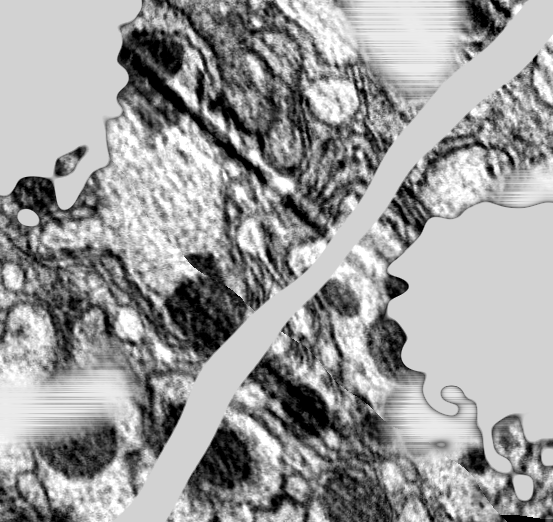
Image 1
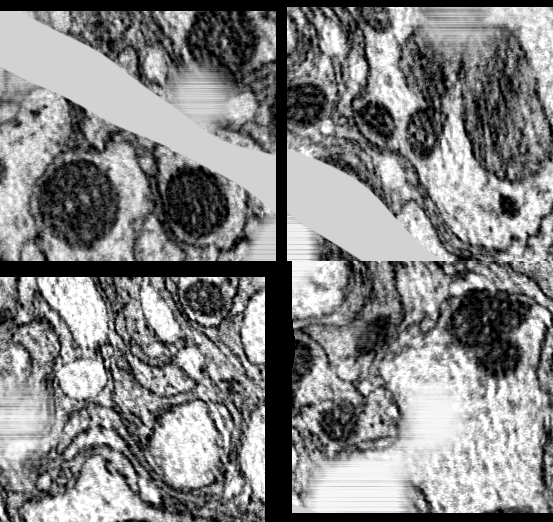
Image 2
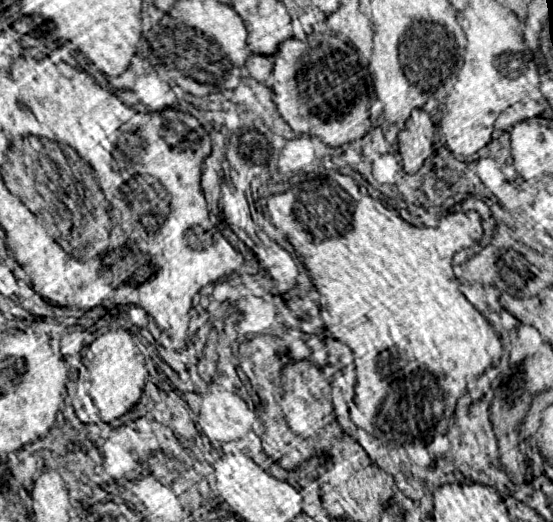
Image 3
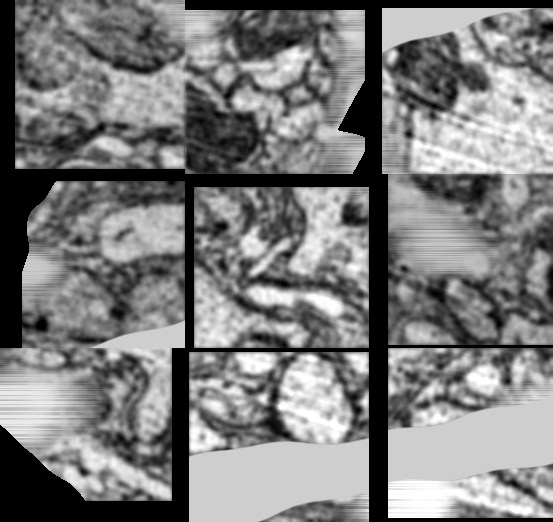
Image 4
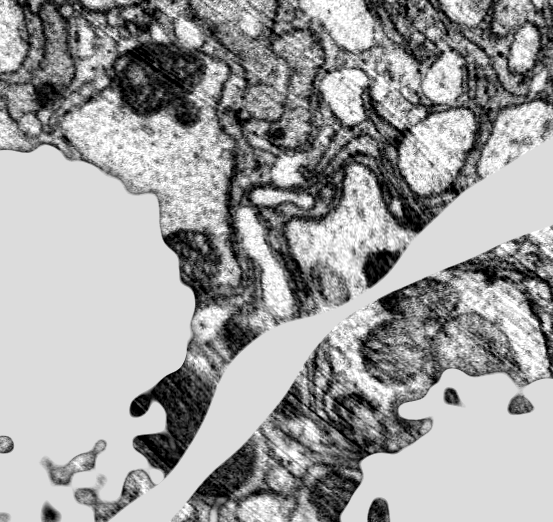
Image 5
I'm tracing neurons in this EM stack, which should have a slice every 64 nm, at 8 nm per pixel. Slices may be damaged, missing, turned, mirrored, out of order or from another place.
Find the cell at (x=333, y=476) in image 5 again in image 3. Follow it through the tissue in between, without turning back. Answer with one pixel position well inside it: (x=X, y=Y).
(x=191, y=51)

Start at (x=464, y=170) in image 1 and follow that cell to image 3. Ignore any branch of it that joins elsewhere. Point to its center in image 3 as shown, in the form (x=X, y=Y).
(x=117, y=373)

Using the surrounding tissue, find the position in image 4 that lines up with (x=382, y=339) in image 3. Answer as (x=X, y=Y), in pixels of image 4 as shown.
(x=494, y=93)

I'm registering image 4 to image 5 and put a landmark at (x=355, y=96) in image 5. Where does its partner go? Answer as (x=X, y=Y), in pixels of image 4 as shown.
(x=198, y=430)

